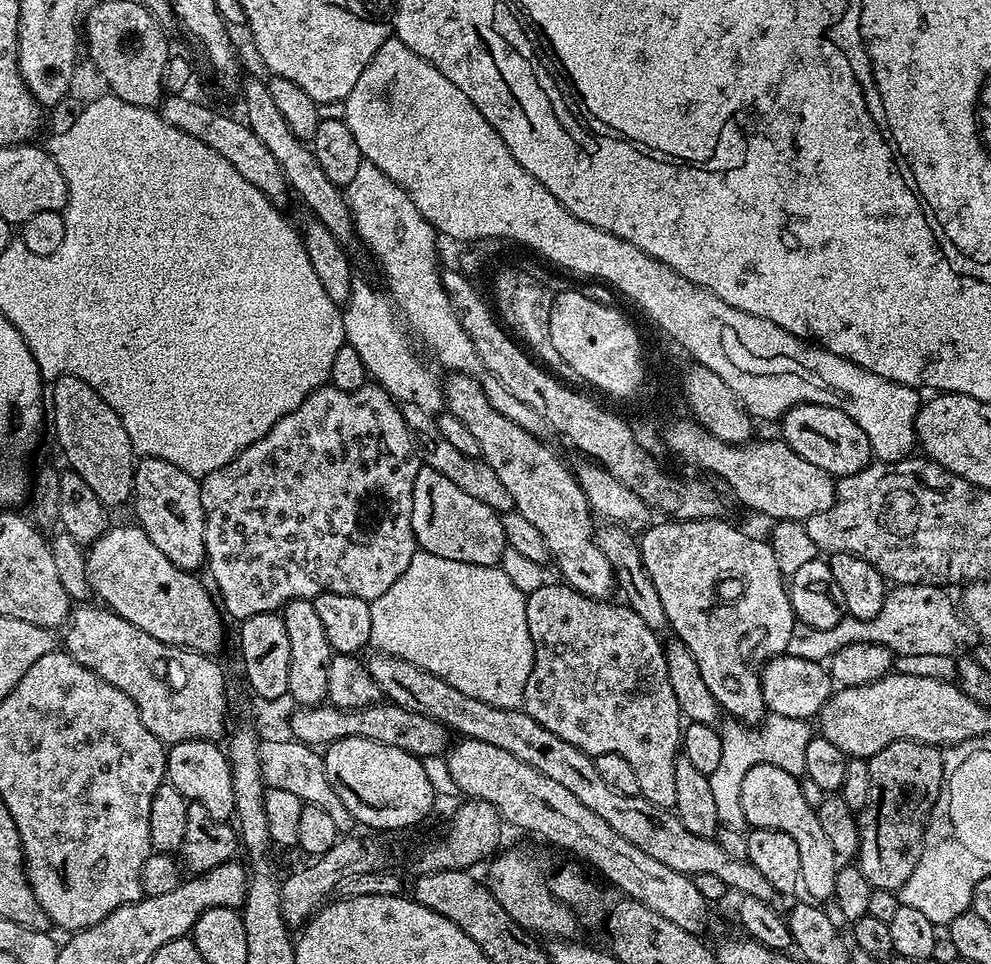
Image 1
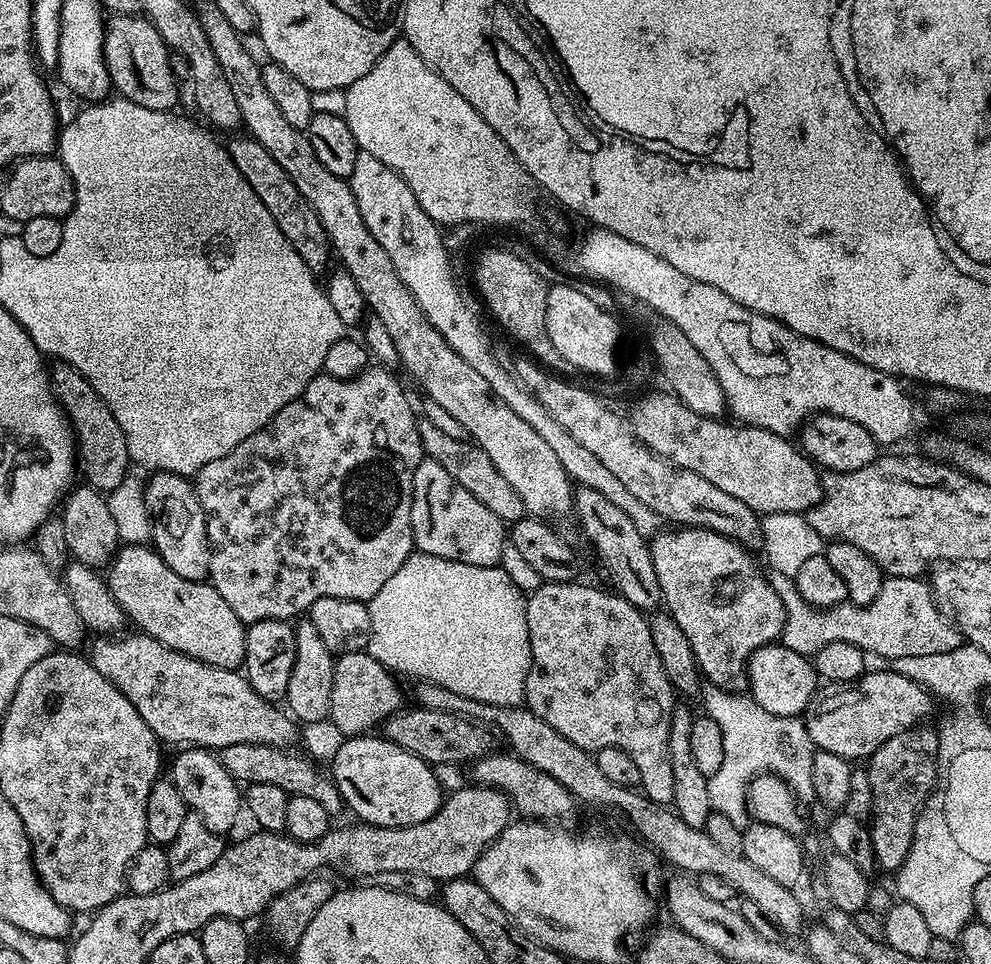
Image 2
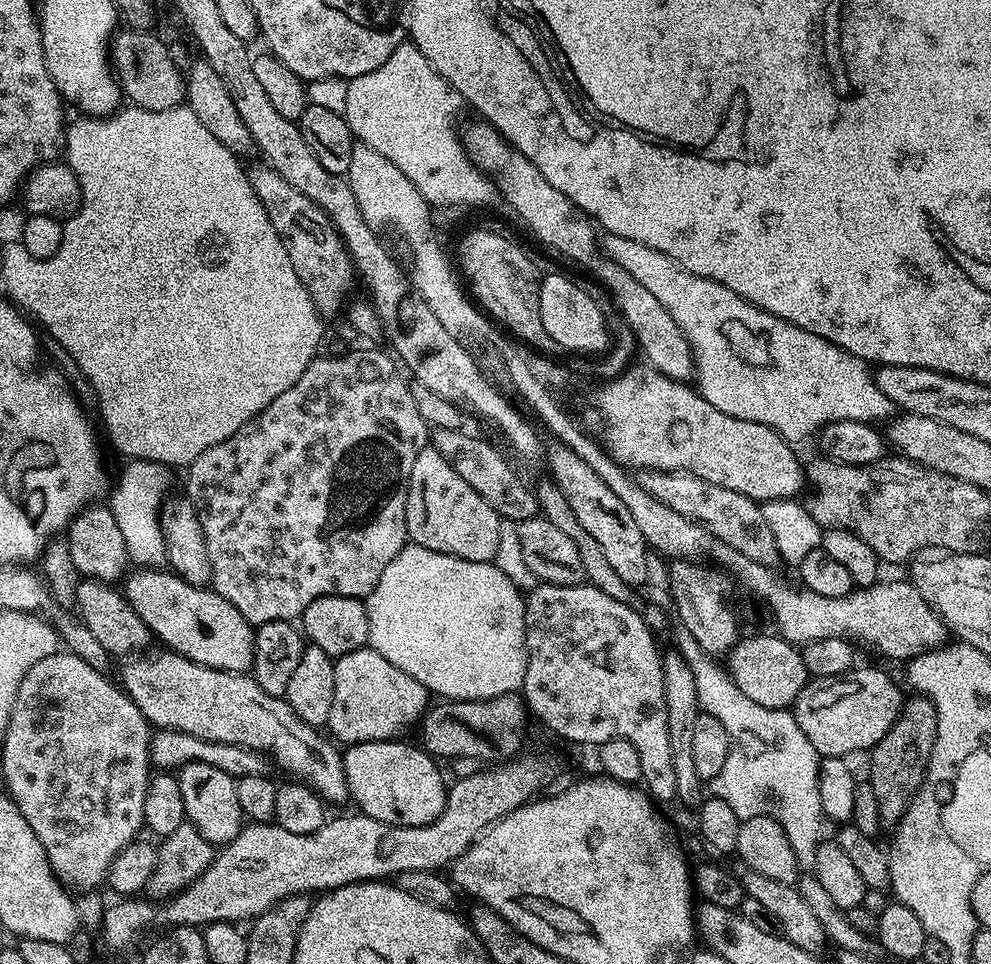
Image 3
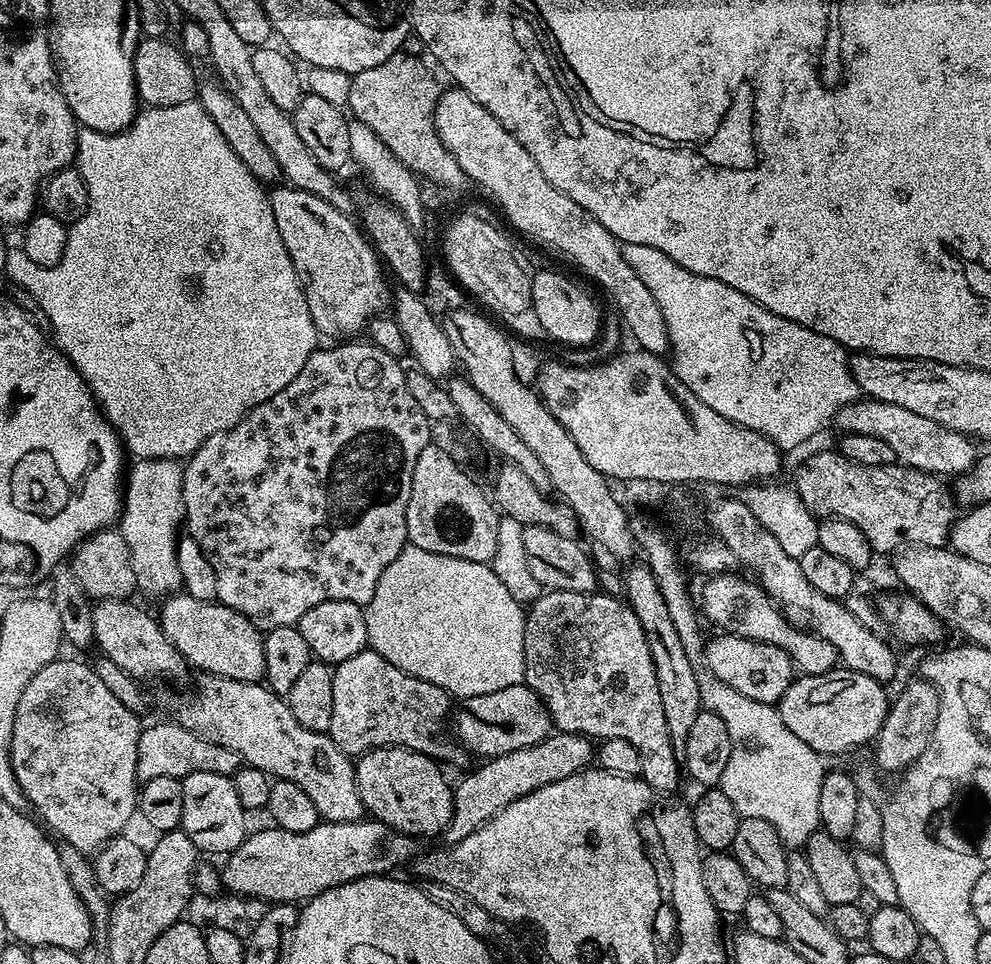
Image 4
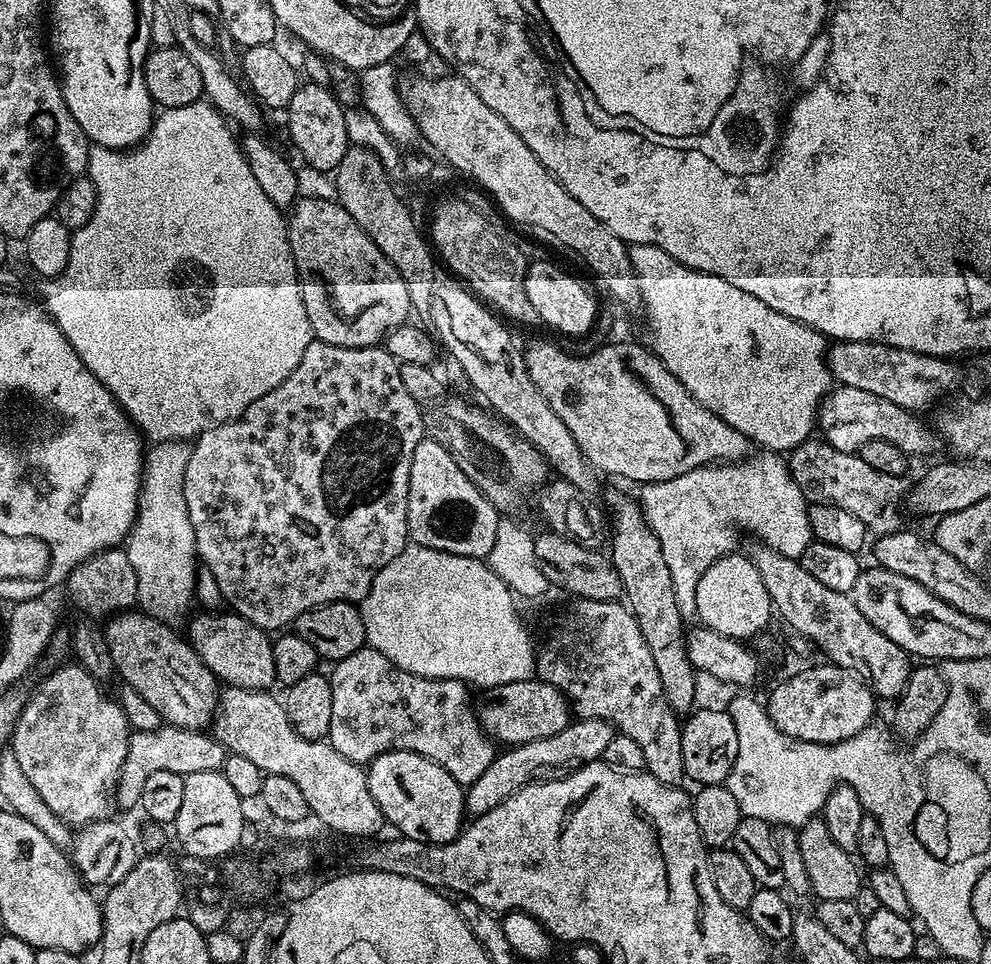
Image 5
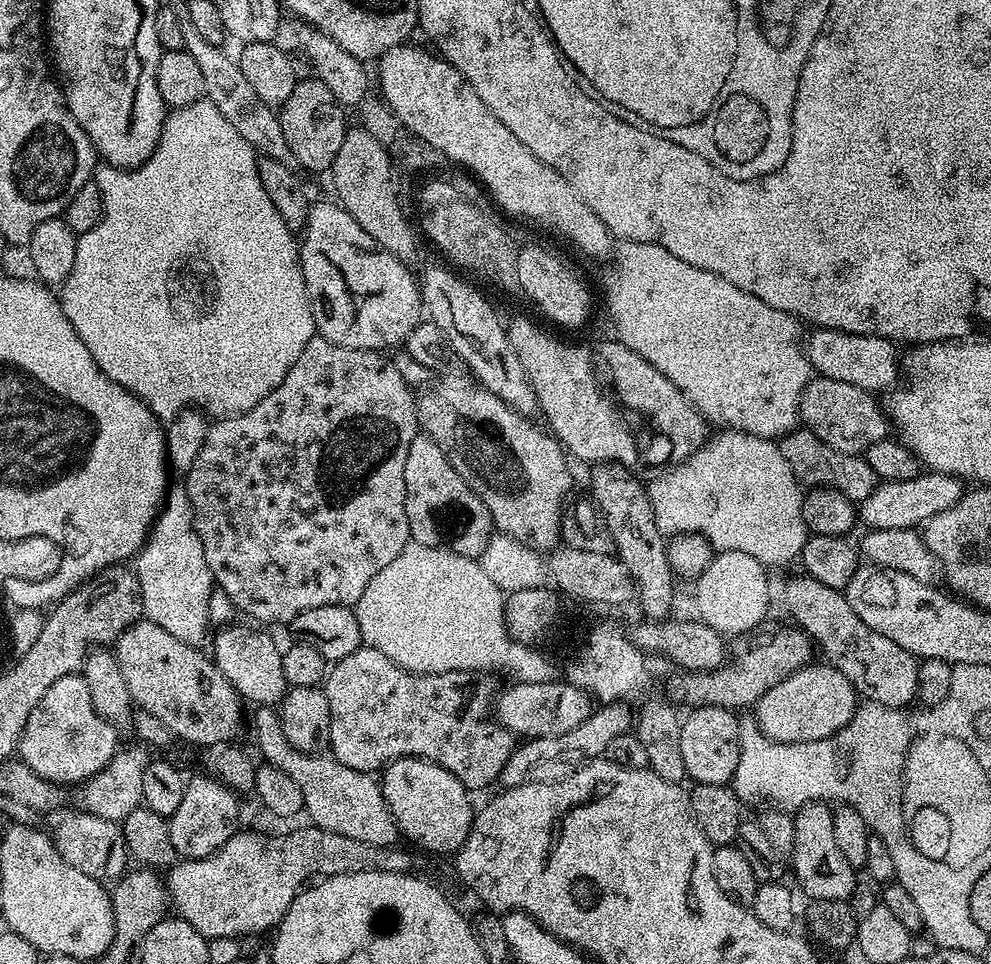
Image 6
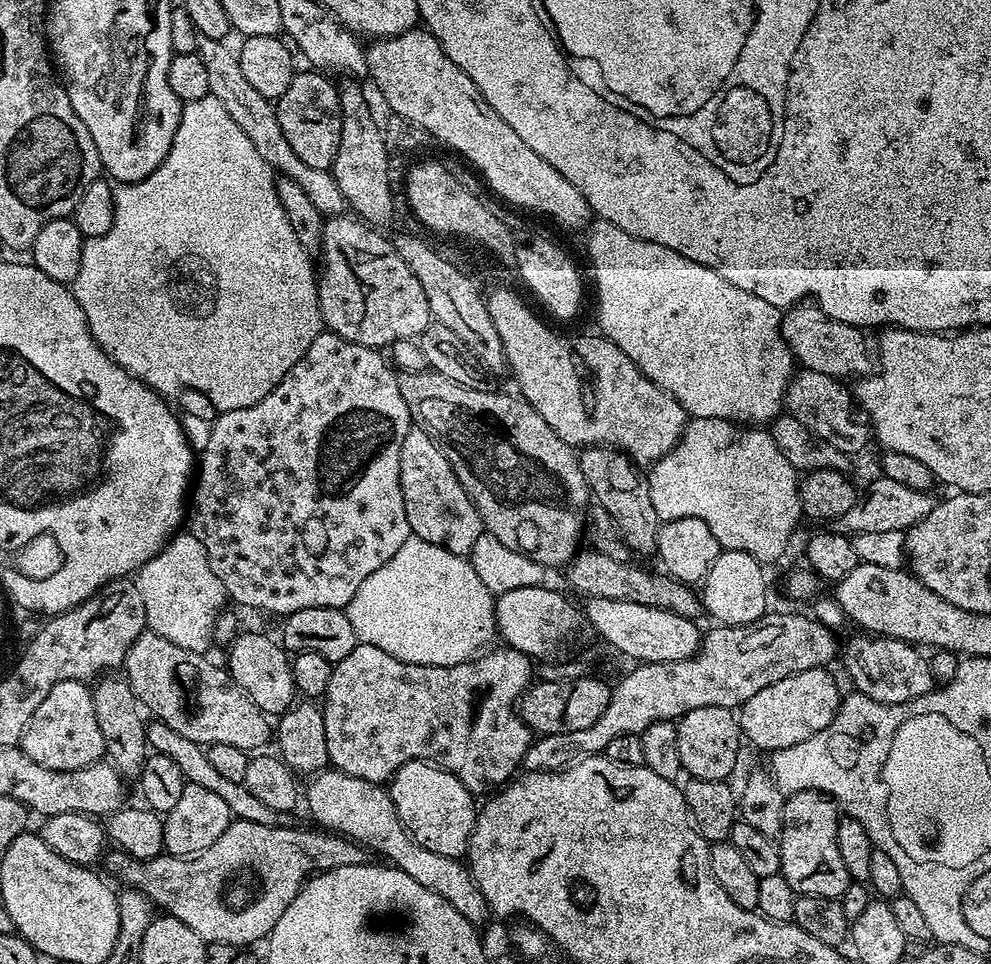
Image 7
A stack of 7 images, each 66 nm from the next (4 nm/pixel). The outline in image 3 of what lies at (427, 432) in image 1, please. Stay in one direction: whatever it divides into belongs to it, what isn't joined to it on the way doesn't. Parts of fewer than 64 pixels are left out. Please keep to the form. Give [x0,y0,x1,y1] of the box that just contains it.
[430,429,537,522]

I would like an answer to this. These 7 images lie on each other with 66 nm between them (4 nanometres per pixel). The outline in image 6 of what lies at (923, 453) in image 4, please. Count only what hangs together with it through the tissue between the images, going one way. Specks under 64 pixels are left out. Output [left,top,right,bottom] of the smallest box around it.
[799,376,890,456]

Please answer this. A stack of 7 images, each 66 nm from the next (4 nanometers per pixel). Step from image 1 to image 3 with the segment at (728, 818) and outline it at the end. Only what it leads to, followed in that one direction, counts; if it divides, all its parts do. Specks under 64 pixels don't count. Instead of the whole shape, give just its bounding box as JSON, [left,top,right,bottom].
[673,626,826,870]

